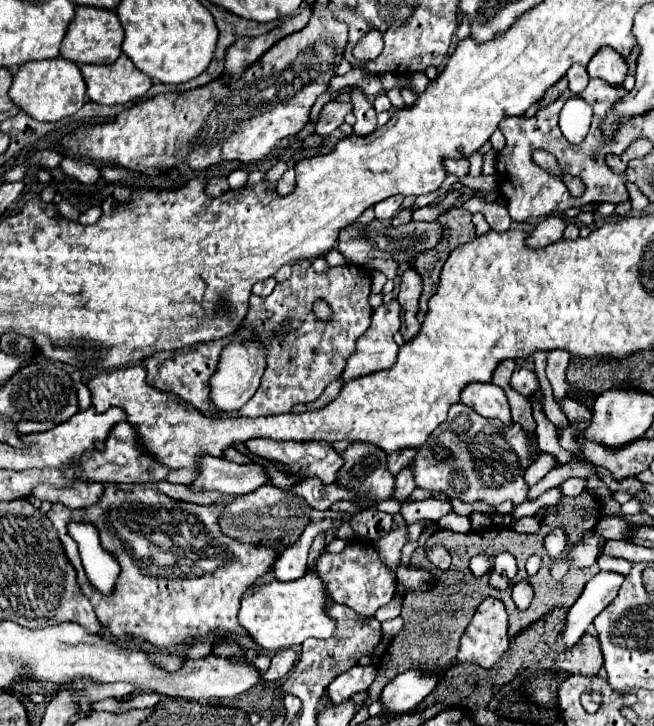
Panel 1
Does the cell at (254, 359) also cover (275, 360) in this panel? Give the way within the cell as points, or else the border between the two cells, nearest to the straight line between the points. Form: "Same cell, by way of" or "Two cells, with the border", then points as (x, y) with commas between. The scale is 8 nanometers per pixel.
Two cells, with the border (250, 399), (260, 387), (260, 380), (265, 370), (265, 354), (261, 344), (253, 339), (251, 331), (240, 326)

